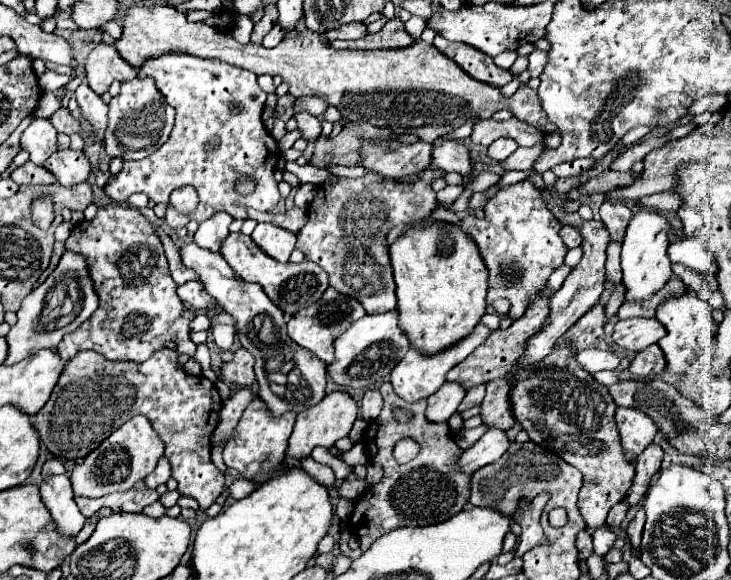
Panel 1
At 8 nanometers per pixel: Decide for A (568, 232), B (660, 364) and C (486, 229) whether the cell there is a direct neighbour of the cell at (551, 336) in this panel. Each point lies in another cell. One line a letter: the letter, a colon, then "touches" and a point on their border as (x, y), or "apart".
A: touches (577, 230)
B: apart
C: touches (554, 215)

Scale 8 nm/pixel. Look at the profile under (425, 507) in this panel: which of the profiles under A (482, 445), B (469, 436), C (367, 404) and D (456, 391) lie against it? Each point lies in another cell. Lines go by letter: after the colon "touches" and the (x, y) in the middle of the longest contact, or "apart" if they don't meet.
A: touches (460, 464)
B: touches (458, 445)
C: touches (382, 406)
D: touches (428, 418)

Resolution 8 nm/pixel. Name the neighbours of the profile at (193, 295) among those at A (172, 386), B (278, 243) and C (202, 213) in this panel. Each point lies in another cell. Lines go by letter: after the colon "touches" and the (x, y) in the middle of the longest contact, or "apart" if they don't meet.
A: apart
B: apart
C: apart

